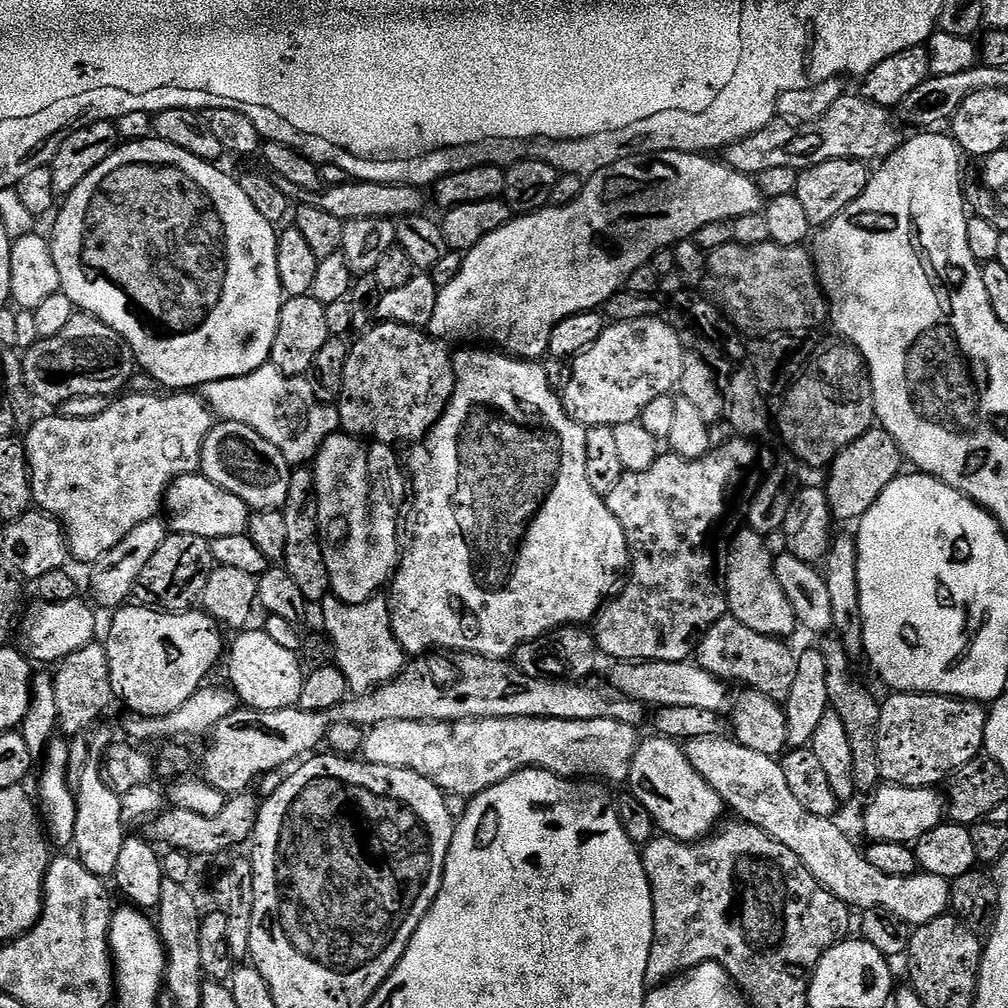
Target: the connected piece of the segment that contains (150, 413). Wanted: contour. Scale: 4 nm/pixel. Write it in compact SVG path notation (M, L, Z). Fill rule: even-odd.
M180 390L175 394L164 394L168 396L156 395L121 395L119 398L113 399L100 414L88 420L71 420L59 414L44 416L41 420L34 421L32 429L28 432L28 437L23 437L22 443L24 453L28 456L28 477L32 483L32 499L35 507L60 521L64 535L68 537L68 551L73 561L77 560L80 564L92 566L105 559L108 552L114 550L114 546L118 546L118 542L122 542L122 538L126 538L126 534L130 534L130 530L134 530L134 526L142 526L142 522L153 519L161 511L164 495L168 492L172 481L180 476L193 475L199 469L200 451L204 445L206 434L212 429L214 423L214 416L209 411L208 405L199 395L188 390Z

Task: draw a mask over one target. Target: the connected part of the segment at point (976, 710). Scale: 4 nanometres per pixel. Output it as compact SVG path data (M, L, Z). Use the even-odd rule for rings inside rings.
M896 692L883 701L878 722L878 758L888 784L936 788L984 752L989 709L975 700Z

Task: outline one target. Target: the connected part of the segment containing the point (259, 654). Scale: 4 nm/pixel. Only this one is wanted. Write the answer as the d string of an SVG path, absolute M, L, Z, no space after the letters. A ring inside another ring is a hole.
M244 630L239 633L236 641L231 641L230 647L226 652L226 664L228 660L228 680L231 691L235 699L239 701L245 709L253 712L269 712L270 710L282 710L283 708L294 708L299 705L302 698L302 686L306 679L305 669L302 667L302 661L296 652L286 650L270 638L270 634L263 630Z

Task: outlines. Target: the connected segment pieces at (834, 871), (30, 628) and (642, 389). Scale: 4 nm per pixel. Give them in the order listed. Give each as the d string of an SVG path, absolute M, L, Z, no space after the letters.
M717 738L714 740L692 740L683 745L686 758L706 783L724 799L725 805L737 812L739 819L754 828L762 829L767 836L774 838L786 850L798 854L798 858L814 874L814 878L828 892L833 892L839 900L848 905L849 909L875 910L887 914L900 921L905 926L919 926L934 922L938 917L949 911L952 902L952 884L949 881L917 874L906 878L894 878L882 874L878 866L869 862L863 851L856 849L856 844L836 825L835 819L827 820L810 814L810 810L802 810L798 798L790 794L790 785L786 782L784 765L779 759L758 754L758 750L750 750L746 746L736 743L732 738Z
M77 596L62 603L31 603L31 607L23 611L16 628L16 646L20 652L33 663L56 664L82 646L93 643L96 618L91 608L82 600Z
M642 318L638 322L612 322L605 327L598 342L590 346L581 356L571 361L572 377L562 388L564 408L572 417L589 428L617 428L623 424L635 424L642 410L654 402L654 398L669 395L679 385L686 359L686 349L664 318Z

